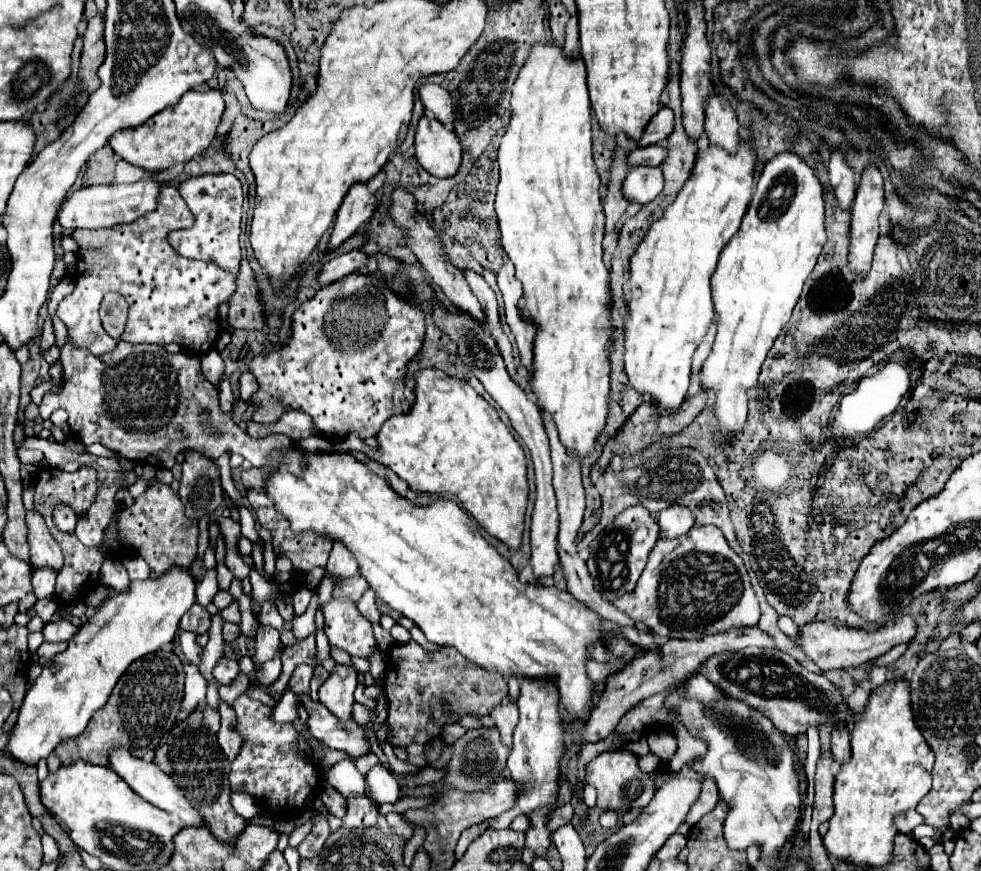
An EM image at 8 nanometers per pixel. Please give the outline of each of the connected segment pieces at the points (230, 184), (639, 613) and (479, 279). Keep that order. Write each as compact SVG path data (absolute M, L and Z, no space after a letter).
M220 173L220 175L200 175L200 177L190 177L178 187L180 195L188 203L190 211L194 213L194 225L190 229L178 229L168 235L168 243L184 257L188 259L202 259L202 261L212 261L214 265L220 265L220 269L236 275L240 271L240 213L242 213L242 185L240 179L232 173Z
M714 525L692 527L676 539L660 539L636 589L616 599L614 605L656 635L674 639L700 639L732 627L752 627L760 619L758 597L744 561Z
M464 269L462 271L470 289L474 291L474 295L478 297L478 301L484 305L484 311L488 315L488 329L492 331L492 337L496 337L502 357L504 359L507 371L511 378L527 393L531 393L531 387L528 377L520 377L517 374L516 367L513 363L512 347L508 337L504 335L502 327L500 327L500 319L498 319L498 303L496 303L496 295L492 291L492 287L484 281L482 275L478 275L474 269Z

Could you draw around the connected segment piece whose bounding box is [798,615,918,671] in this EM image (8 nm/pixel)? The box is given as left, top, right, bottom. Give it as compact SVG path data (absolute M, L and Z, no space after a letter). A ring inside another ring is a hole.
M912 615L896 617L876 631L864 631L864 629L848 627L848 625L842 625L838 621L830 621L830 623L818 623L816 621L816 623L808 623L800 629L798 641L802 645L802 651L818 665L820 671L848 669L848 667L856 667L856 665L862 665L866 661L872 661L872 659L884 655L886 651L890 651L898 643L908 643L910 639L916 637L916 627L918 625L916 625L916 619Z

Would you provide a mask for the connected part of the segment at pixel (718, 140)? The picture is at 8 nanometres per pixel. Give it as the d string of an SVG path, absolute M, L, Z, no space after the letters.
M712 93L708 97L708 107L706 107L706 121L704 127L708 131L710 143L716 143L720 147L724 147L726 151L734 153L738 147L738 117L734 113L734 109L730 107L728 99L720 93Z

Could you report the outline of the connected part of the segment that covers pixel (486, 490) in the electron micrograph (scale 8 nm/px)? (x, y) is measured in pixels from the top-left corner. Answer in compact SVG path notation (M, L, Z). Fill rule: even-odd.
M422 369L416 373L416 403L410 413L390 417L378 433L380 449L370 449L364 439L350 433L340 445L340 451L354 451L368 455L370 459L390 467L400 479L404 479L414 493L430 493L446 499L454 499L462 509L472 515L480 527L492 537L518 549L524 533L524 515L528 505L528 481L526 481L526 455L508 427L502 423L494 407L484 401L466 381L444 375L436 369Z

